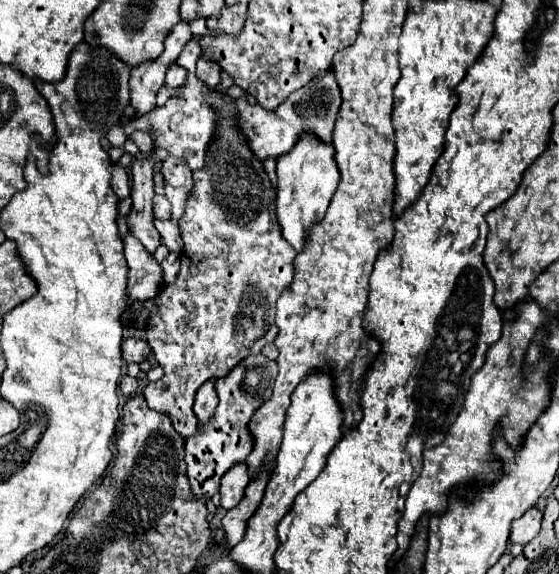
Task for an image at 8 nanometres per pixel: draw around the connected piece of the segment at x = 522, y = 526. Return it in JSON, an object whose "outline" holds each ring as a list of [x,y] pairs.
{"outline":[[[529,509],[523,517],[513,521],[509,539],[511,539],[511,543],[527,545],[539,533],[539,527],[541,527],[541,511],[531,511]]]}

